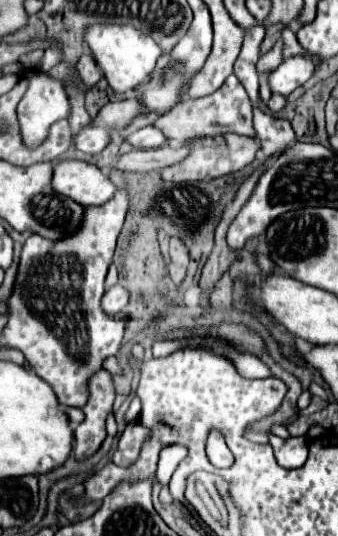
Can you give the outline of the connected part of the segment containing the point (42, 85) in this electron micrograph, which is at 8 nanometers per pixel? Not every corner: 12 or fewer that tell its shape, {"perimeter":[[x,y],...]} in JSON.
{"perimeter":[[20,68],[28,90],[18,104],[20,138],[36,148],[70,116],[62,84]]}

